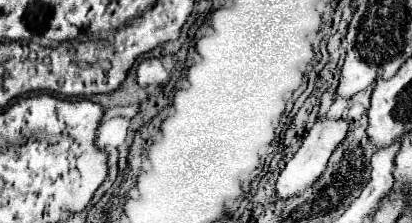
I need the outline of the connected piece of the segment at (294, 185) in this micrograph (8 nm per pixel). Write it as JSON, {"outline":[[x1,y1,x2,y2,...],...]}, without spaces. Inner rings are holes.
{"outline":[[318,117,316,123,312,125,312,129,308,131,308,135,302,141,302,147,294,153,294,157,286,163,284,171,280,173,278,181,276,181,276,195,278,199,288,199,288,197,296,197,300,195,306,187,310,187,326,169,326,163,332,155,332,151,342,143,342,139,346,137,348,131,348,121,346,119,328,119,328,117]]}

